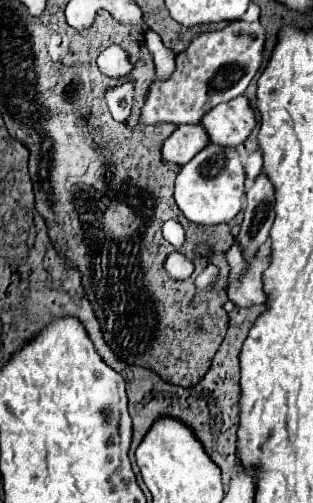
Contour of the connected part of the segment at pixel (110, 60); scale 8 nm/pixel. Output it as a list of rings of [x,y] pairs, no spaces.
[[[111,45],[99,55],[97,67],[103,71],[103,75],[111,79],[127,79],[133,71],[133,63],[129,61],[127,51],[119,45]]]

